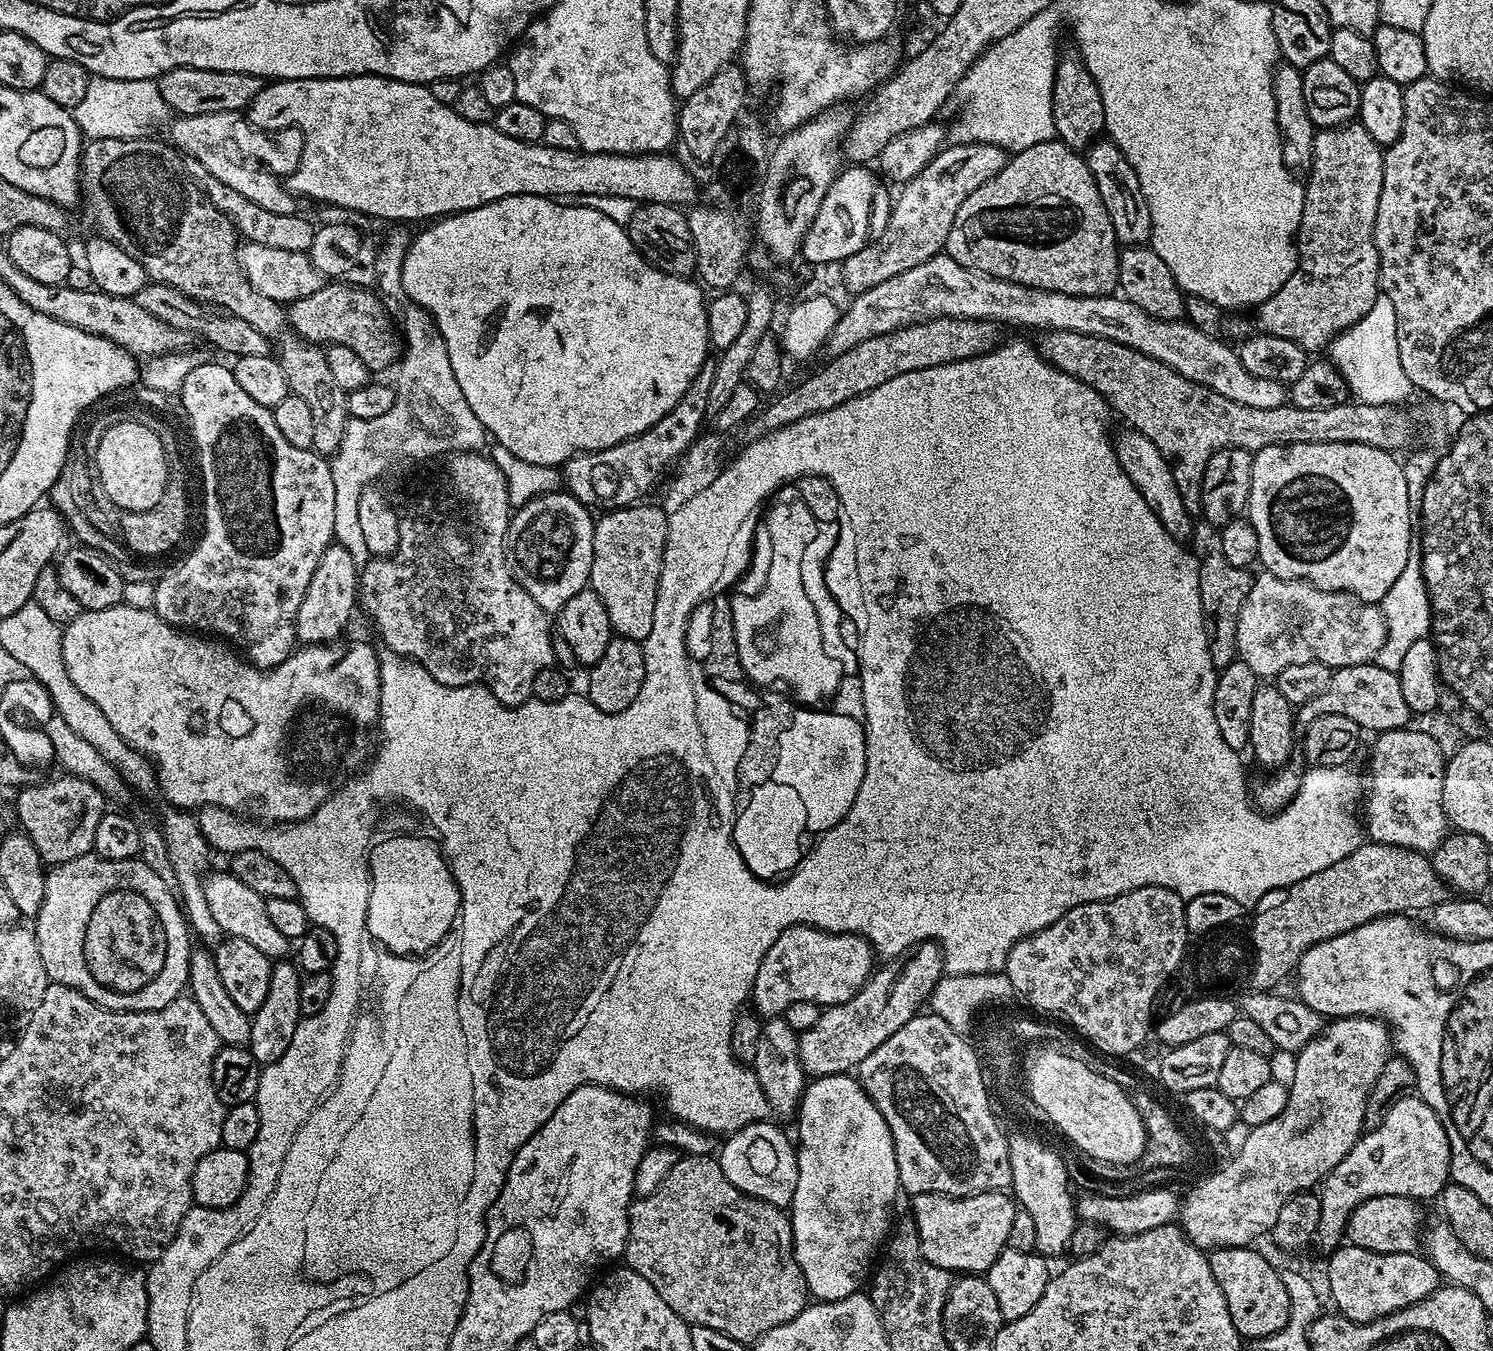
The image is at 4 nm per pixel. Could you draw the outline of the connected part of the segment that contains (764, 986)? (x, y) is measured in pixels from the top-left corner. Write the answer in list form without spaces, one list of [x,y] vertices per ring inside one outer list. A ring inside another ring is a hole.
[[[796,924],[782,930],[774,946],[766,950],[766,958],[762,958],[762,966],[758,966],[758,974],[754,978],[751,1007],[761,1017],[771,1018],[783,1016],[787,1008],[794,1006],[794,1002],[814,1002],[821,1006],[850,1002],[850,998],[854,998],[854,994],[862,990],[862,986],[872,975],[872,960],[874,961],[872,945],[860,936],[852,936],[849,932],[823,932],[820,928],[813,928],[811,924]]]

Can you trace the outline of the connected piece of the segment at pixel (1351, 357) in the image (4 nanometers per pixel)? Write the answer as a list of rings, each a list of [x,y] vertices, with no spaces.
[[[1382,294],[1370,306],[1370,310],[1354,326],[1350,326],[1346,331],[1340,333],[1330,345],[1330,359],[1336,368],[1342,374],[1342,378],[1348,383],[1349,393],[1359,403],[1362,404],[1391,404],[1399,405],[1407,398],[1413,395],[1414,389],[1410,378],[1406,378],[1406,370],[1400,368],[1400,359],[1398,358],[1398,322],[1394,314],[1394,306],[1390,298]]]

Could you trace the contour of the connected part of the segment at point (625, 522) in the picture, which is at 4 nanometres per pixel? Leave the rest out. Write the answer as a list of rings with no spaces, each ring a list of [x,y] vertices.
[[[641,502],[633,504],[630,508],[613,508],[603,513],[604,517],[597,519],[594,523],[594,554],[592,555],[592,565],[590,566],[590,578],[588,579],[591,588],[598,594],[598,598],[602,598],[602,602],[606,606],[606,614],[610,614],[610,626],[616,636],[622,638],[630,638],[631,640],[644,641],[650,634],[650,626],[654,626],[654,602],[656,601],[656,591],[658,590],[658,582],[662,574],[662,566],[664,565],[664,547],[666,546],[666,538],[668,537],[668,518],[669,513],[663,512],[660,508],[648,504],[652,502]]]

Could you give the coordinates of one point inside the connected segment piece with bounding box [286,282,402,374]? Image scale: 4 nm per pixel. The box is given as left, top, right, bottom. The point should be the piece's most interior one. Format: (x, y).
(335, 314)

